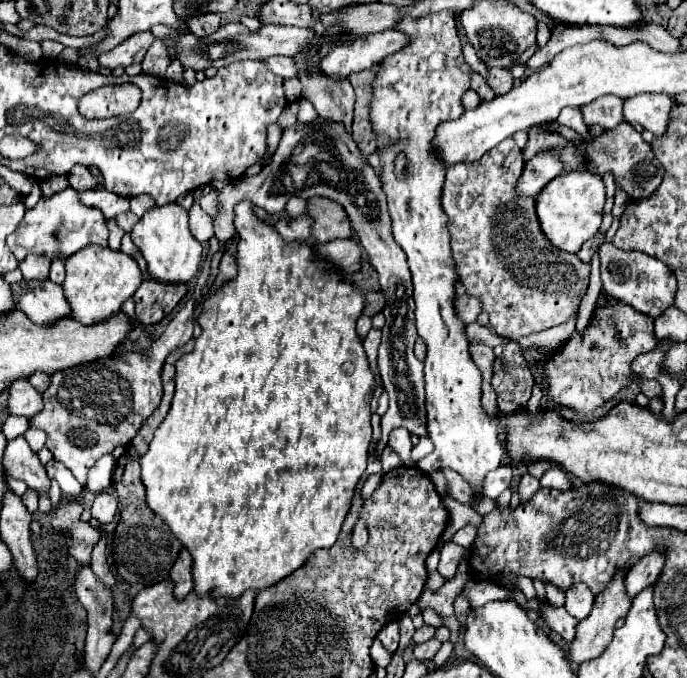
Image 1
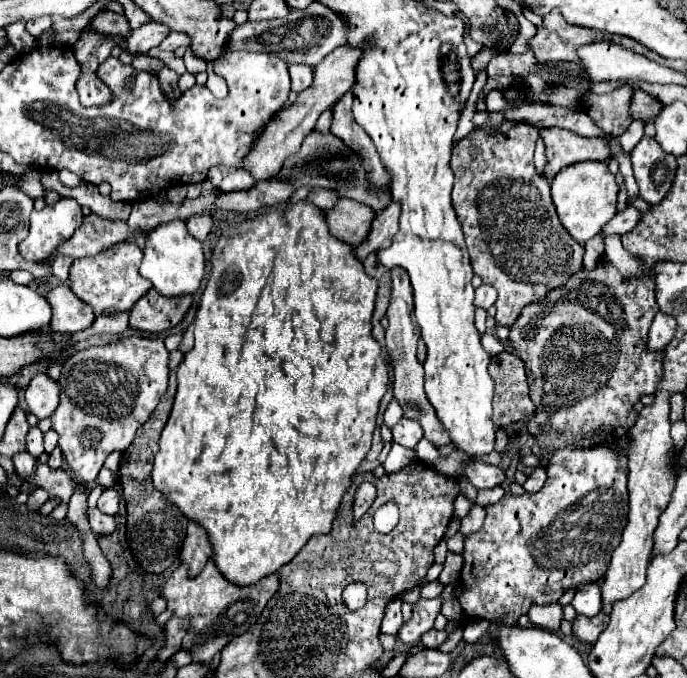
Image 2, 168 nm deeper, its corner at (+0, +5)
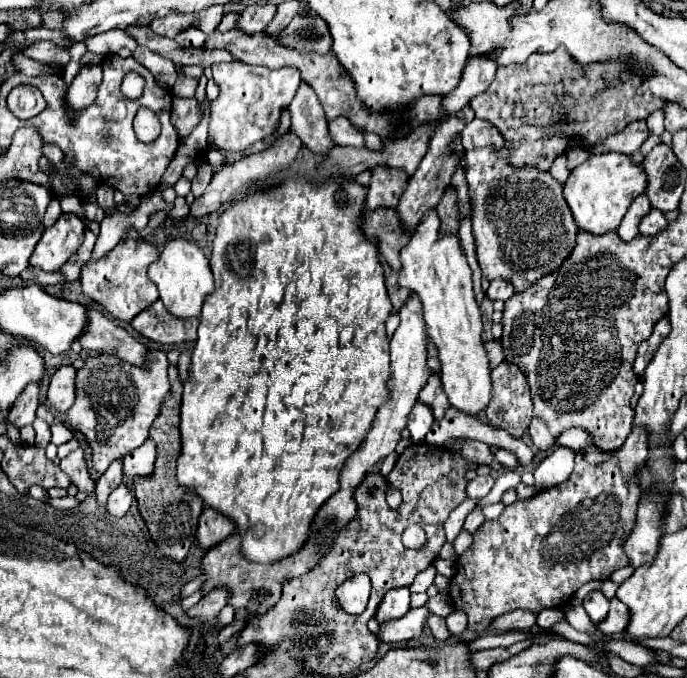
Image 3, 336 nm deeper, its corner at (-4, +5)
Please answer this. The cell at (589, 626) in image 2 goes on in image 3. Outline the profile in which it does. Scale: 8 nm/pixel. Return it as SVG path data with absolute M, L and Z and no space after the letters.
M613 597L607 619L603 623L599 623L597 627L605 635L617 635L617 633L625 631L625 625L629 625L629 609L625 609L625 605L621 605L621 601L617 601L617 597Z

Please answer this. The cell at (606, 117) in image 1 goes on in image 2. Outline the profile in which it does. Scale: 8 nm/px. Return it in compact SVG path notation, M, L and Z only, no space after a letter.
M633 89L633 97L629 105L629 113L633 119L649 121L649 119L655 119L659 111L661 111L661 103L657 99L653 99L649 93L641 89Z

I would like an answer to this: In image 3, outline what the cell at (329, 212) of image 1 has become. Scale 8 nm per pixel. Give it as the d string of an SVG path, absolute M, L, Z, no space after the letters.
M377 209L377 211L365 211L365 221L363 229L369 237L379 239L379 253L381 257L395 269L401 271L401 259L399 253L409 241L413 233L405 233L401 229L399 217L395 209Z

